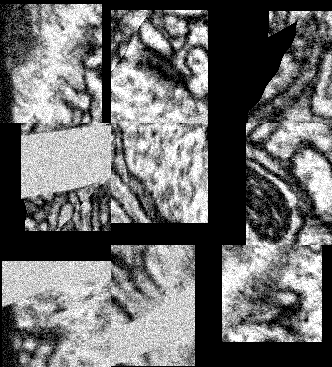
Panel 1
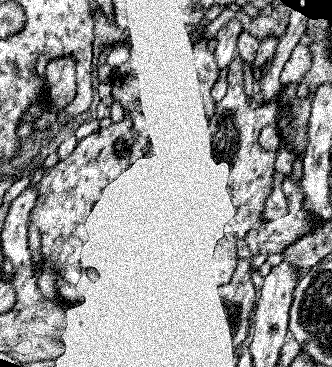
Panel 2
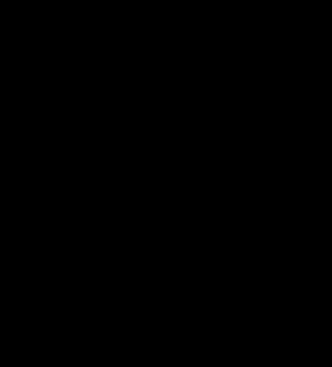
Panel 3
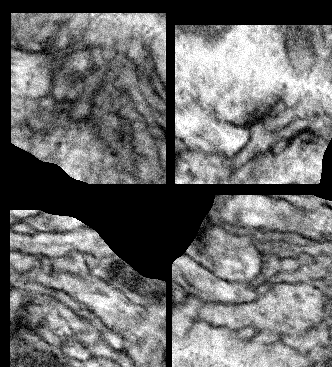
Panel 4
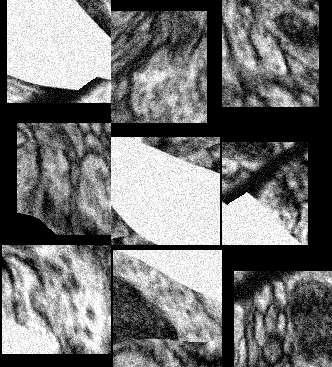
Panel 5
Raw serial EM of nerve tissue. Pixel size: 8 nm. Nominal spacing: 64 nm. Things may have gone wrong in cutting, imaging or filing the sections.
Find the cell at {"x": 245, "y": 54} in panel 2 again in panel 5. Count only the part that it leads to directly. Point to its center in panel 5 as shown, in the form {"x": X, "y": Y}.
{"x": 281, "y": 101}

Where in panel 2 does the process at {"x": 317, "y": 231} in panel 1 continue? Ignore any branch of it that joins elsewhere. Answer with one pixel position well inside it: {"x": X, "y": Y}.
{"x": 307, "y": 251}

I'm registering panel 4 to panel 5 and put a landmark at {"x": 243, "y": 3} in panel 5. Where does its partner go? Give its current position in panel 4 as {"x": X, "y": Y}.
{"x": 257, "y": 330}

